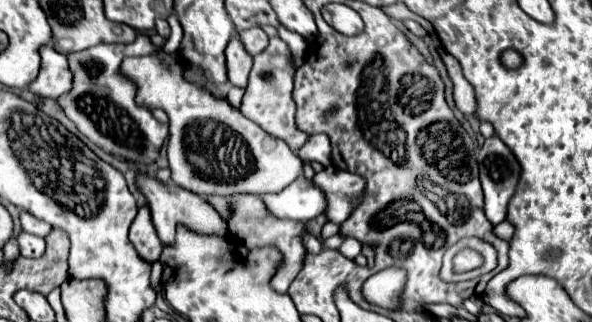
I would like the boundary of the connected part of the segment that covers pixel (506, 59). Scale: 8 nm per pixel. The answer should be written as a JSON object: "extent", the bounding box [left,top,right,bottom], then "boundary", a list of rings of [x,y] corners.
{"extent":[501,49,523,69],"boundary":[[[508,49],[501,55],[501,62],[508,69],[518,69],[523,61],[523,57],[513,49]]]}

